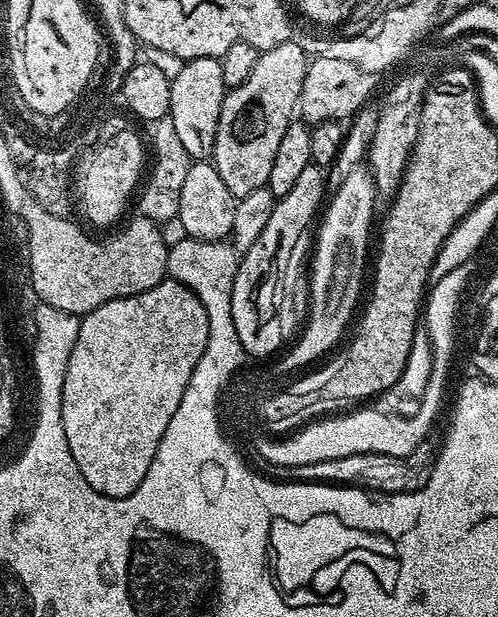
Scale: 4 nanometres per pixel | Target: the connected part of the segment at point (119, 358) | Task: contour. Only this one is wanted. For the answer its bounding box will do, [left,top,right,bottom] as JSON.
[58,280,210,498]

